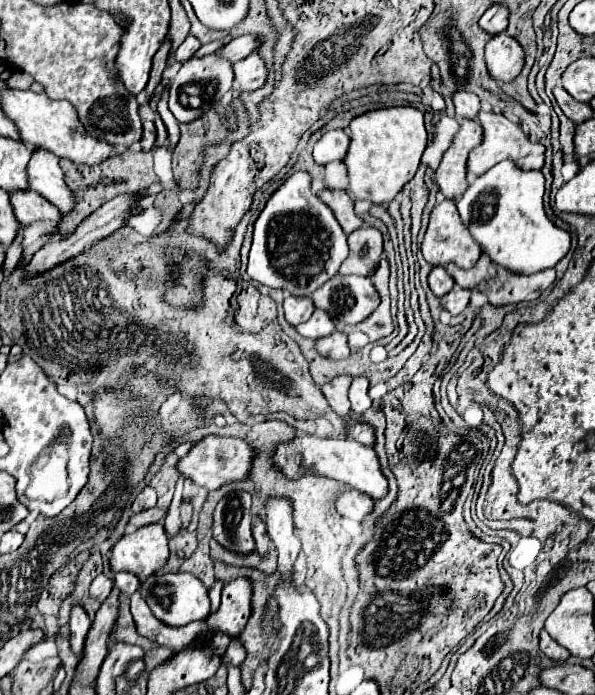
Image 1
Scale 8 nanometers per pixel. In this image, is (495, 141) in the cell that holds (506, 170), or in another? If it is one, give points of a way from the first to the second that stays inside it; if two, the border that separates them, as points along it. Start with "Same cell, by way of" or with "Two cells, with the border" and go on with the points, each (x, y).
Two cells, with the border (479, 176), (491, 169), (493, 165), (497, 165), (497, 163), (505, 159), (512, 159), (517, 164), (517, 167), (521, 169), (534, 170)

